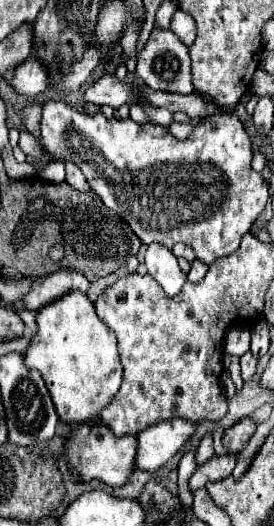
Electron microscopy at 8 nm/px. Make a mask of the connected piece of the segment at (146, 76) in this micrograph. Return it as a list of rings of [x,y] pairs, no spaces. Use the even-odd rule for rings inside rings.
[[[153,28],[143,52],[137,58],[137,76],[151,90],[165,90],[165,92],[177,92],[177,94],[193,94],[195,92],[193,82],[191,82],[189,48],[171,30]]]

